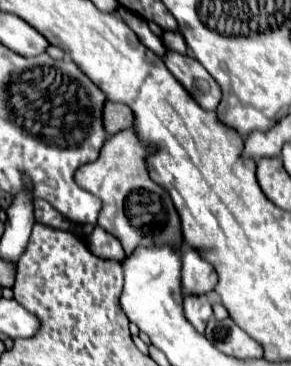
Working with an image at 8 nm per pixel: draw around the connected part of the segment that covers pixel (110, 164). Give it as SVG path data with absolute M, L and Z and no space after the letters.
M124 129L108 137L100 157L94 163L78 167L74 179L82 189L102 201L98 225L120 239L126 255L138 245L180 245L180 217L170 195L166 195L166 191L148 177L148 171L144 169L144 149L140 149L140 141L136 141L136 133L132 133L132 129Z

